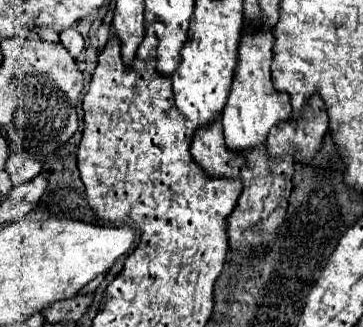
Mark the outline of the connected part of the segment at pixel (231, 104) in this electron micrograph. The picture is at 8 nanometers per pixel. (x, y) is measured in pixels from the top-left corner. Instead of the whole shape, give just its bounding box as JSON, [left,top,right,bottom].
[223,31,291,153]

